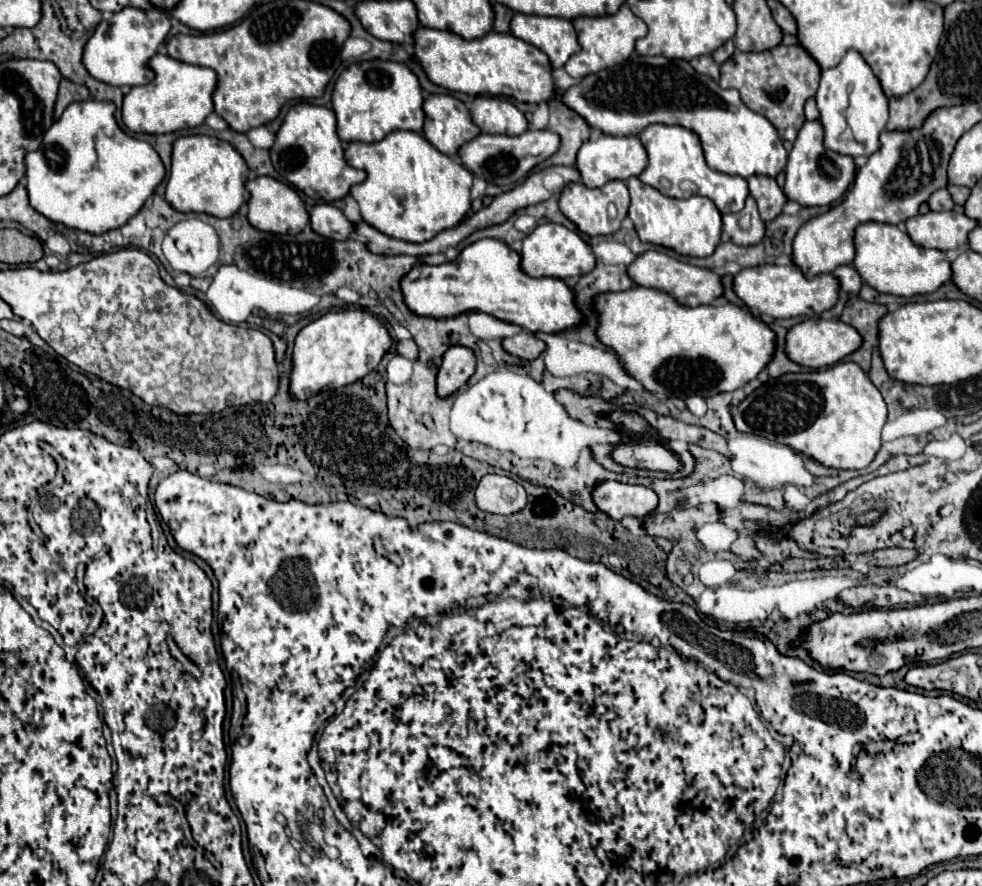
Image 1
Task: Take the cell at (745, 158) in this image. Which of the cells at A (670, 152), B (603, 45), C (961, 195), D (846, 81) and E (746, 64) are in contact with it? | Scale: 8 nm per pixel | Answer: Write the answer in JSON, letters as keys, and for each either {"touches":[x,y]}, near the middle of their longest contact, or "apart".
{"A":{"touches":[699,144]},"B":{"touches":[605,67]},"C":"apart","D":"apart","E":{"touches":[751,109]}}

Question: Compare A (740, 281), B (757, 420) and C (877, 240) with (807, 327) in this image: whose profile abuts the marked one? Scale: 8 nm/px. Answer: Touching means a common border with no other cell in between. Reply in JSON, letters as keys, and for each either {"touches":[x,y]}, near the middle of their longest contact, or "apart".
{"A":{"touches":[809,317]},"B":{"touches":[827,366]},"C":"apart"}

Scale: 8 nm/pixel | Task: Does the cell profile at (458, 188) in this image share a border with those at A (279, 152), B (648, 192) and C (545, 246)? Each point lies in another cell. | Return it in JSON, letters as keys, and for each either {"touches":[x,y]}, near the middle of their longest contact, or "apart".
{"A":{"touches":[354,167]},"B":"apart","C":"apart"}

